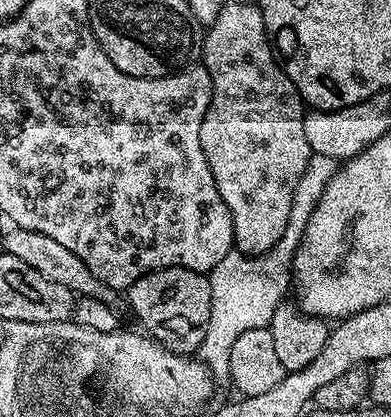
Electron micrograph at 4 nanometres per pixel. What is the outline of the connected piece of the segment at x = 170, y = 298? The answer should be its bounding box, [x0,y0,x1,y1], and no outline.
[125,267,213,355]

